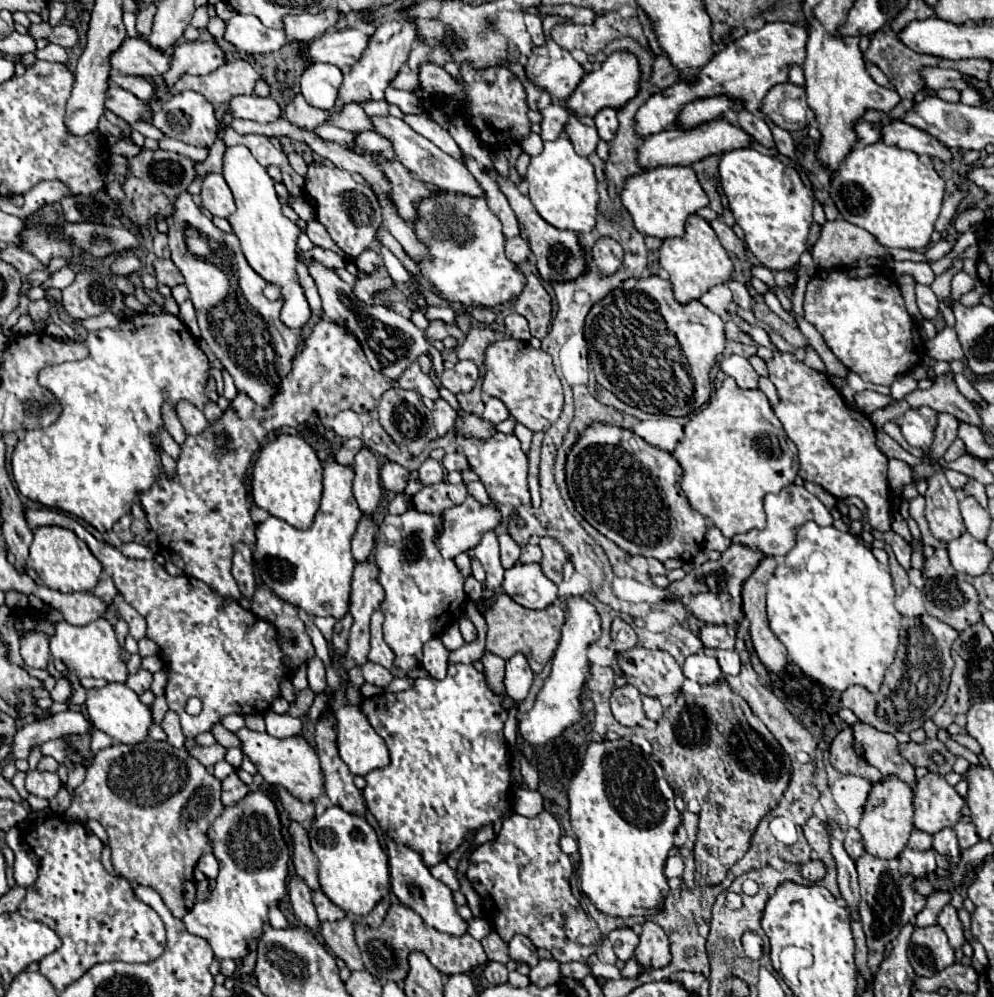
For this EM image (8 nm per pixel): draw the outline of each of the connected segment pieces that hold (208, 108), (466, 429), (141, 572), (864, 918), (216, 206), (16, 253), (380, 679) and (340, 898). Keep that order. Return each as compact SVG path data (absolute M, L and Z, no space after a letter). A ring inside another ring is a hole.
M192 90L180 92L164 102L154 114L152 124L170 138L202 148L212 146L218 132L214 106L202 94Z
M468 414L464 418L456 418L456 432L462 436L490 436L490 432L496 432L492 424L488 424L482 418L476 418L474 414Z
M26 510L26 520L30 528L38 526L62 526L72 532L76 532L78 538L82 538L92 554L100 560L108 576L112 578L118 592L124 596L128 604L132 604L148 622L146 638L154 640L160 648L160 656L168 668L168 684L166 684L166 702L170 710L176 710L180 714L184 736L194 738L196 734L202 734L206 730L212 730L216 722L220 722L228 714L264 714L270 710L272 702L280 696L280 678L288 676L290 668L284 662L284 652L278 644L278 630L272 622L258 618L252 610L244 608L238 600L228 598L228 606L222 608L222 596L214 592L206 582L194 580L190 576L170 576L164 566L160 566L156 560L130 560L126 558L118 548L96 540L80 522L74 518L56 512L56 510ZM196 696L202 702L202 712L198 716L186 714L184 706L186 702Z
M862 854L856 860L856 870L858 870L858 880L860 880L860 922L862 922L862 930L866 934L866 942L868 942L868 964L872 974L876 972L878 964L884 958L884 946L888 942L894 942L898 932L916 920L916 914L922 912L926 898L924 894L920 894L914 888L914 880L918 880L916 876L902 872L900 870L900 856L898 858L890 858L890 860L882 860L876 858L872 854Z
M208 174L204 178L204 184L202 184L202 206L208 208L214 216L220 216L220 218L228 218L232 212L234 212L234 198L232 198L232 192L224 180L222 174Z
M8 246L6 250L2 250L2 260L6 260L8 264L12 264L20 274L30 274L34 270L46 270L48 264L42 264L34 254L18 248L18 246Z
M366 662L362 666L362 674L364 674L366 682L370 682L374 686L380 686L380 688L390 684L390 680L392 680L392 674L386 668L382 668L382 666L374 664L374 662Z
M332 806L328 808L322 816L316 816L312 826L310 826L310 846L314 856L318 858L318 878L320 878L320 888L322 892L346 914L352 916L368 916L374 906L390 892L390 872L388 872L388 856L382 850L376 830L360 816L348 814L346 810Z

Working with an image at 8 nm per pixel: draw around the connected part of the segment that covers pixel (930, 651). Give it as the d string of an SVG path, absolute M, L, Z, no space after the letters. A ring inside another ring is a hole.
M924 614L920 618L902 618L900 644L892 666L888 668L884 682L876 694L868 692L864 686L848 686L842 692L842 706L850 708L860 722L888 734L906 732L922 728L922 724L934 716L934 712L944 704L946 688L950 682L950 672L954 660L950 656L950 646L958 632L948 624Z

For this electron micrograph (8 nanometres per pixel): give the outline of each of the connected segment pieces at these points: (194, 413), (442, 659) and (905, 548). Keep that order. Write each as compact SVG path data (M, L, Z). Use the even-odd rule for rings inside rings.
M178 400L176 402L176 414L178 414L178 418L180 418L180 422L182 422L182 426L188 434L198 434L208 424L206 418L204 418L204 412L188 400Z
M434 638L430 642L426 642L424 648L424 660L422 660L422 668L442 680L446 676L446 668L448 668L448 658L450 658L450 650L444 646L444 642L440 638Z
M898 534L894 536L894 540L892 540L892 550L894 550L894 554L896 554L896 560L900 562L900 566L904 568L904 570L910 570L912 566L910 566L910 558L912 558L912 546L904 540L904 538L900 538Z

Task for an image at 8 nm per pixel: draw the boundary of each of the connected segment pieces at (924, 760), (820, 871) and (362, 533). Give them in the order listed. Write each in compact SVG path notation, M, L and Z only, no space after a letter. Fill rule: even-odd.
M926 740L924 746L918 746L914 742L908 742L908 744L900 744L900 752L902 756L906 756L906 760L912 764L912 766L924 766L928 770L934 770L938 774L948 774L952 772L952 764L954 764L954 756L946 750L946 746L940 742L940 740ZM934 754L940 754L944 758L944 764L936 764L932 760Z
M810 860L810 862L806 862L806 864L802 866L802 876L804 876L806 880L818 882L818 880L824 878L824 874L826 874L826 866L824 866L822 860Z
M368 514L360 520L352 540L352 556L356 562L366 560L374 550L374 532L376 532L376 522L374 522L374 516Z

